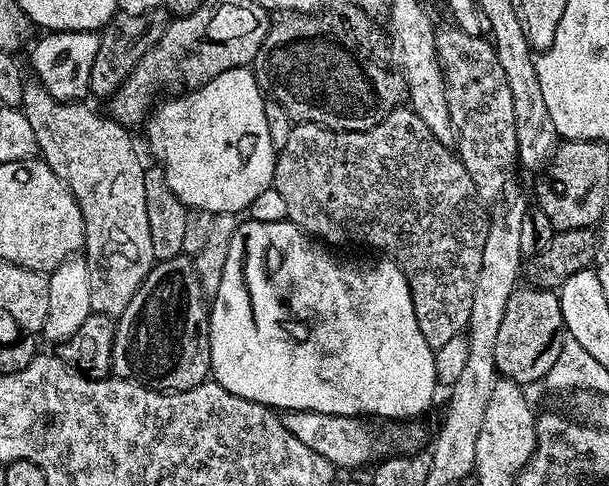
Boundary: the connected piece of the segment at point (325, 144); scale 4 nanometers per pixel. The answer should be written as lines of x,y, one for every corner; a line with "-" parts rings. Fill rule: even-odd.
402,106
396,108
383,122
371,126
362,132
336,132
334,128
325,128
322,124
293,124
288,141
278,151
275,170
273,171
273,183
275,190
283,197
287,206
289,223
310,237
329,244
362,244
365,248
378,248
378,253
384,254
399,266
403,278
407,278
407,286
411,290
411,302
415,306
415,318
419,322
419,334
427,338
427,342
433,349
444,346
450,338
462,335
469,327
471,318
471,298
475,298
475,281
479,279
479,266
483,266
483,242
487,242
489,233
490,217
485,217
486,205
477,196
475,182
471,182
471,174
467,174
465,163
459,159
456,151
450,145
439,142
435,134
419,118
419,114
412,107

